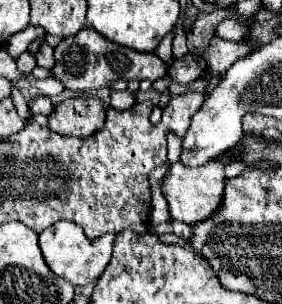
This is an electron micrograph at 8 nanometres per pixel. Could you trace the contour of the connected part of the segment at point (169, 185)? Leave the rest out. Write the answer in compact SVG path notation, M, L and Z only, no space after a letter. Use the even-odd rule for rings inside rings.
M234 146L228 150L228 154L224 158L212 160L200 168L188 168L180 162L172 164L170 172L162 180L162 190L168 200L172 220L180 220L184 224L194 226L196 222L202 222L202 220L208 220L210 216L214 216L214 212L218 212L218 208L222 208L222 192L224 192L224 182L226 182L224 168L230 162L238 160L240 156L242 156L242 148Z

